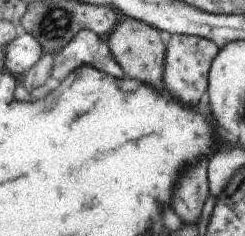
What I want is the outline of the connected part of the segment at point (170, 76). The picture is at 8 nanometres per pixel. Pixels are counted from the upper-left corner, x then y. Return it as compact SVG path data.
M172 33L167 35L166 98L180 100L186 106L198 106L211 88L211 70L222 47L213 40L198 36Z

